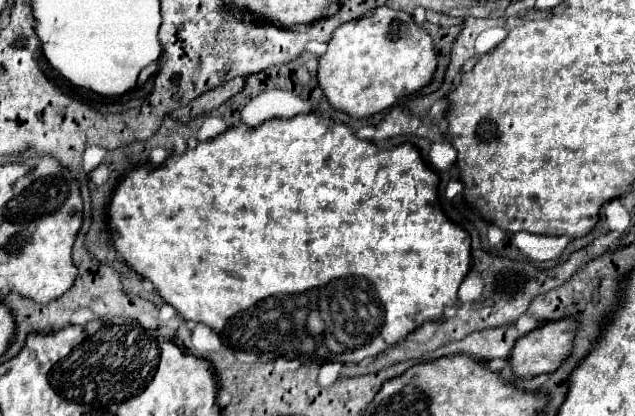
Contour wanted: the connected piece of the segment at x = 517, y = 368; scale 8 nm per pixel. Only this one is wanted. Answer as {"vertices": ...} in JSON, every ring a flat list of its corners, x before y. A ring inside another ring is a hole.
{"vertices":[[564,318,564,320,548,322,542,328,536,328,530,334,522,336,516,342,516,346,514,346,512,354,510,354,514,376,528,380,528,378,534,378,538,374,550,374,550,372,554,372,570,356,576,332,578,332,576,320,574,318]]}

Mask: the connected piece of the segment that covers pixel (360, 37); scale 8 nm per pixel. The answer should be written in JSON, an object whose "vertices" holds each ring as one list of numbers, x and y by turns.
{"vertices":[[376,8,368,16,336,28,326,54,320,56,318,82,336,110,354,118,366,118,430,84,434,72,436,54,428,32,406,12]]}

